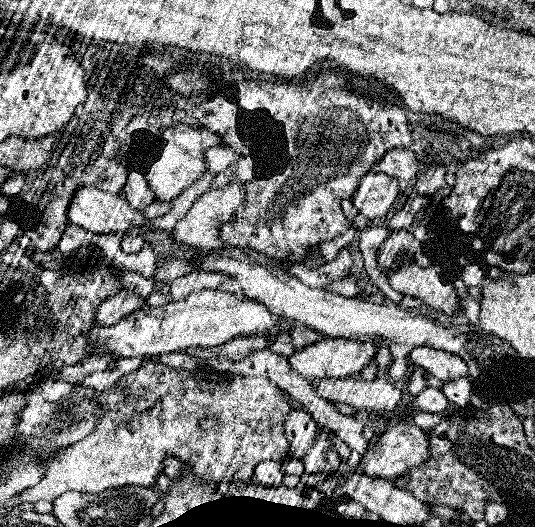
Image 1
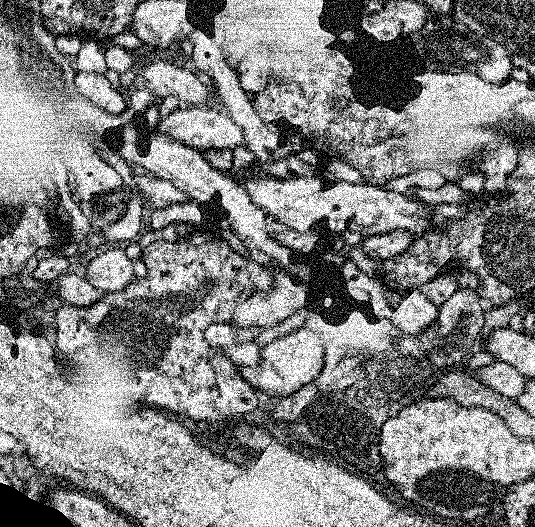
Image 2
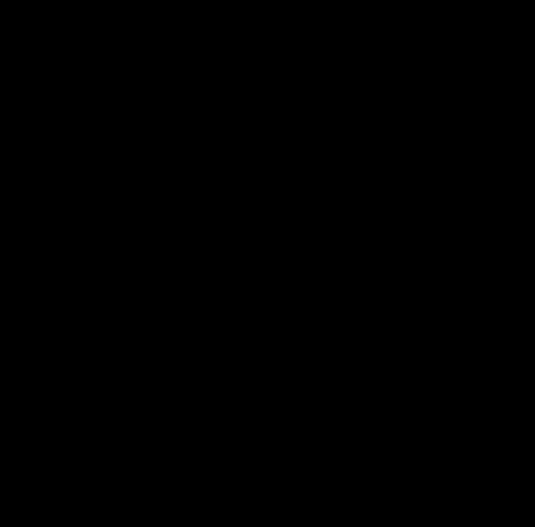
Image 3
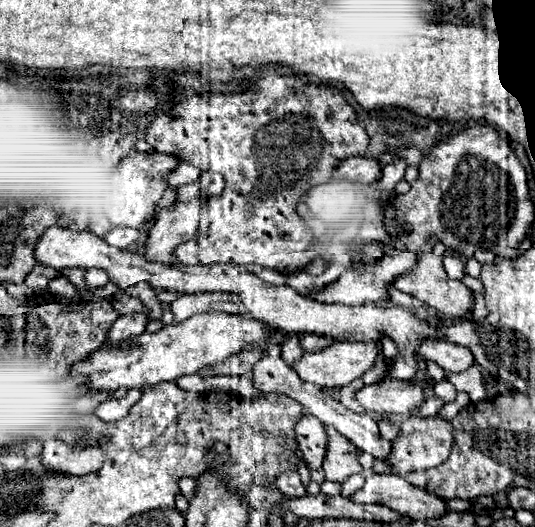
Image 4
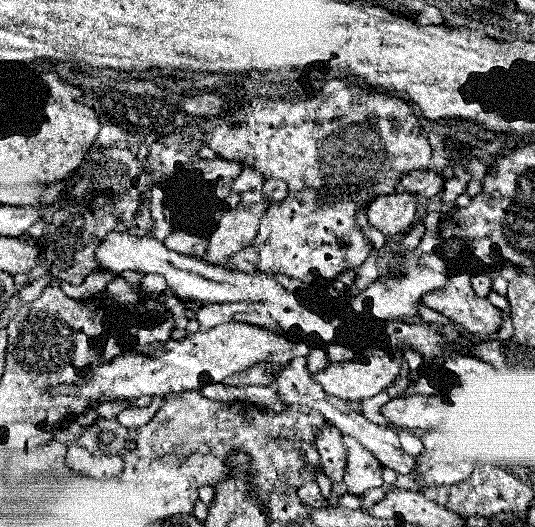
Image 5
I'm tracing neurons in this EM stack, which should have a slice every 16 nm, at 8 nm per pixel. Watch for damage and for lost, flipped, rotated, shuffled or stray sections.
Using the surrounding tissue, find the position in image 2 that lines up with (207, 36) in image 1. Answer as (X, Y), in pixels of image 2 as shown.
(221, 473)

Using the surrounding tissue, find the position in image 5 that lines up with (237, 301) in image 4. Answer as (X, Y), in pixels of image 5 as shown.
(264, 311)

